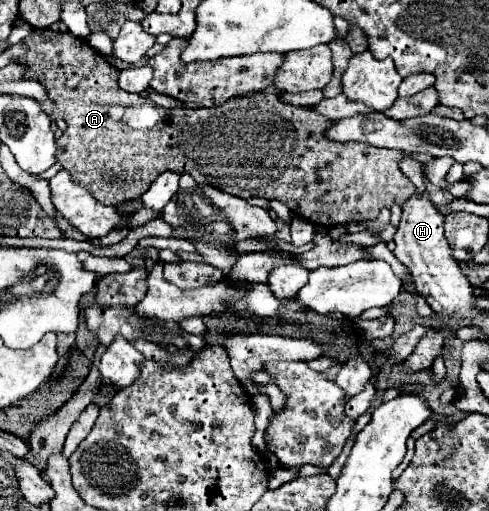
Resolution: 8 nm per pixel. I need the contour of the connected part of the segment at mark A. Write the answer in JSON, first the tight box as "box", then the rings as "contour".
{"box":[19,30,415,228],"contour":[[[35,30],[31,36],[27,36],[23,42],[27,42],[29,46],[29,52],[19,60],[21,64],[27,66],[27,72],[25,72],[25,78],[31,78],[31,80],[39,80],[47,94],[49,94],[49,102],[41,104],[43,110],[51,116],[51,120],[65,120],[67,122],[67,130],[63,132],[63,136],[57,140],[57,162],[71,174],[73,182],[87,188],[93,198],[97,198],[101,204],[107,204],[107,206],[117,206],[119,202],[125,202],[125,200],[135,200],[139,198],[141,194],[147,192],[147,188],[153,184],[153,180],[165,172],[165,170],[173,170],[173,172],[189,172],[197,182],[205,182],[205,184],[213,184],[215,188],[227,192],[227,194],[233,194],[233,196],[239,196],[243,200],[249,200],[249,198],[269,198],[269,200],[279,200],[283,202],[293,214],[317,224],[317,226],[323,226],[323,228],[333,228],[333,226],[339,226],[339,224],[349,224],[349,222],[369,222],[369,220],[375,220],[379,216],[379,210],[383,206],[391,206],[393,202],[399,202],[403,204],[413,192],[415,192],[415,186],[413,182],[401,172],[399,164],[401,160],[405,160],[409,154],[407,152],[401,152],[401,150],[385,150],[385,148],[375,148],[375,146],[367,146],[367,144],[339,144],[339,142],[331,142],[325,138],[325,130],[327,126],[331,124],[331,120],[319,116],[317,112],[311,112],[307,108],[301,108],[301,106],[293,106],[293,104],[285,104],[281,102],[275,94],[253,94],[253,96],[245,96],[245,98],[233,98],[233,100],[227,100],[225,104],[221,106],[213,106],[213,108],[197,108],[197,110],[191,110],[191,108],[161,108],[157,106],[149,96],[141,96],[141,94],[129,94],[125,90],[119,88],[117,84],[117,76],[119,76],[119,70],[115,66],[111,66],[95,48],[91,48],[87,44],[87,40],[83,38],[77,38],[73,36],[71,32],[65,32],[65,34],[57,34],[57,32],[49,32],[49,30]]]}

